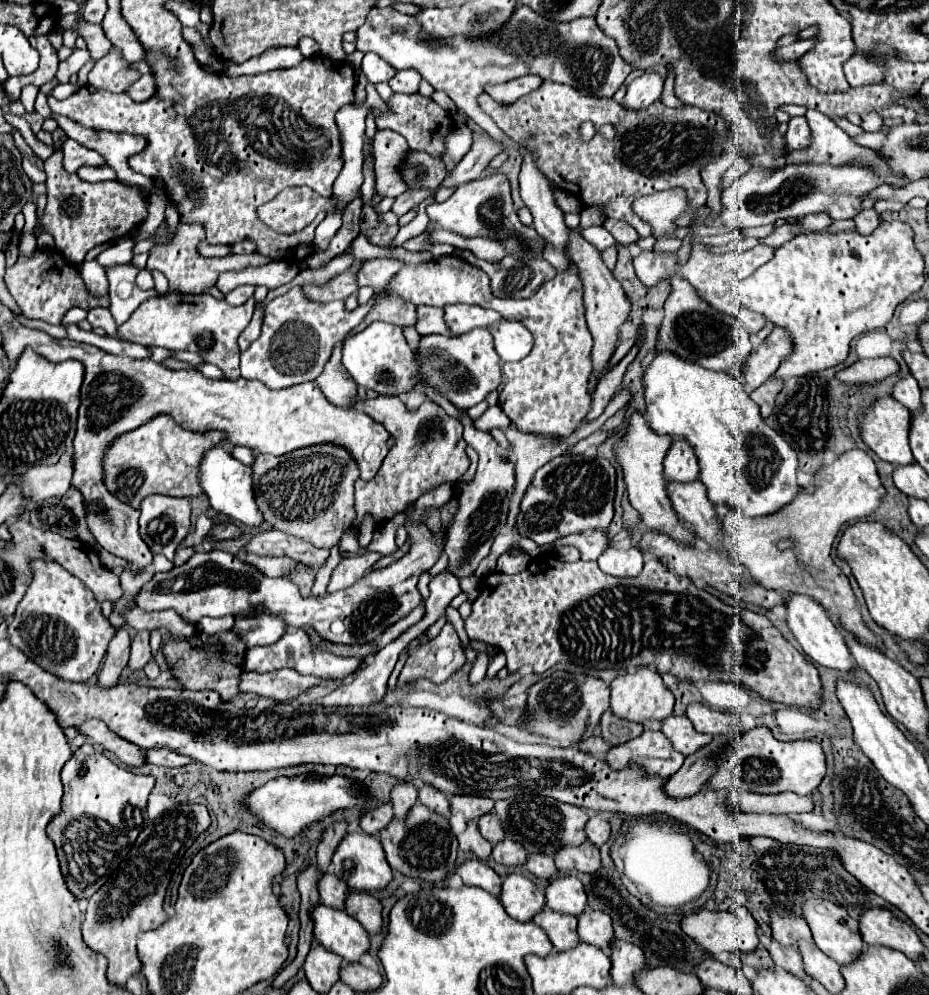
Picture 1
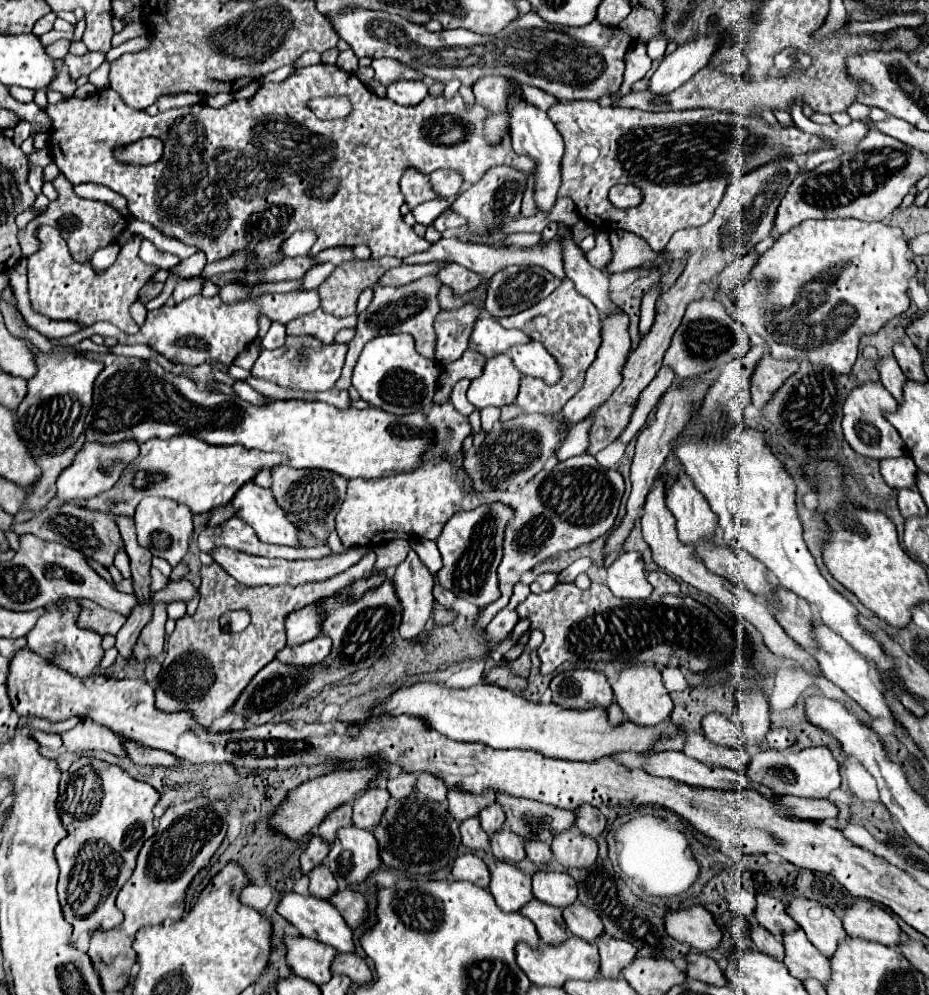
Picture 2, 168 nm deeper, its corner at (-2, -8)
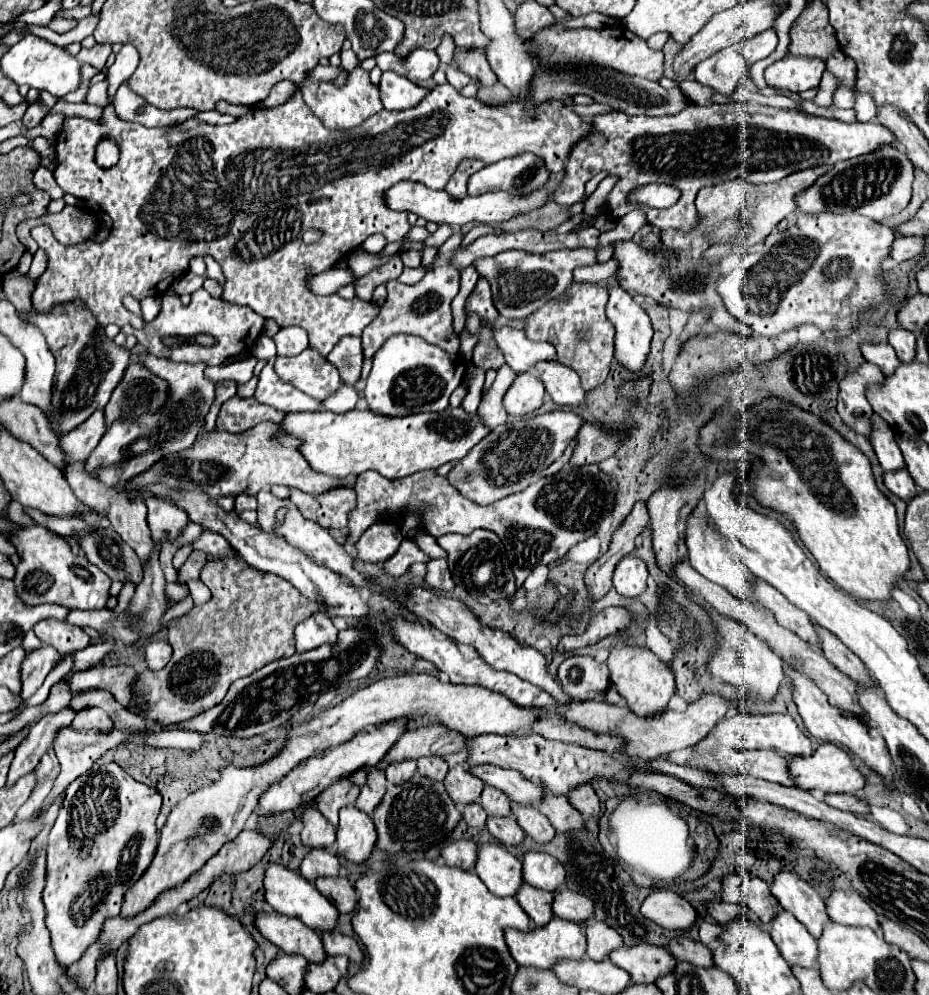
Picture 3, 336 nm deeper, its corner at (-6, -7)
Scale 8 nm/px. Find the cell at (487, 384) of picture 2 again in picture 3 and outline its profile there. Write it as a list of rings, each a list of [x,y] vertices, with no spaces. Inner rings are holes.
[[[516,373],[512,385],[504,393],[504,409],[514,417],[522,417],[536,411],[542,405],[542,397],[544,385],[540,379],[536,379],[534,373]]]

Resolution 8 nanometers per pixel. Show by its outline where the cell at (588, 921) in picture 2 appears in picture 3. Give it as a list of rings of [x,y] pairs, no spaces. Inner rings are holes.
[[[560,889],[554,895],[554,915],[566,921],[574,921],[574,923],[582,923],[594,917],[594,907],[592,901],[586,895],[574,893],[570,889]]]

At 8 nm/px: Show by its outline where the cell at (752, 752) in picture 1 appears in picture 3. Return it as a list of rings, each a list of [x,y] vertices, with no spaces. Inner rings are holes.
[[[822,743],[810,757],[792,757],[788,761],[788,771],[792,775],[792,781],[796,787],[806,789],[806,791],[824,791],[824,793],[854,793],[864,787],[864,777],[862,773],[854,767],[850,755],[832,745],[832,743]]]

